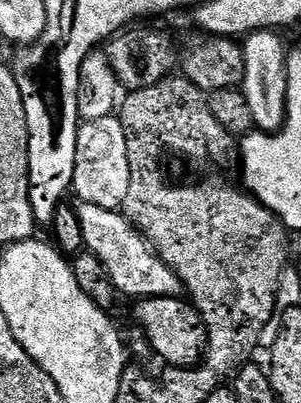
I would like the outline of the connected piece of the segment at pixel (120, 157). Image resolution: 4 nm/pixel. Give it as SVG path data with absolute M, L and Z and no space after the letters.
M112 116L84 122L84 124L78 128L77 146L75 147L75 175L73 176L72 192L74 194L77 193L76 200L78 202L86 201L87 203L95 203L95 207L120 210L127 199L127 187L131 187L131 163L127 163L127 135L123 135L123 127L121 126L120 120L118 120L116 116Z

